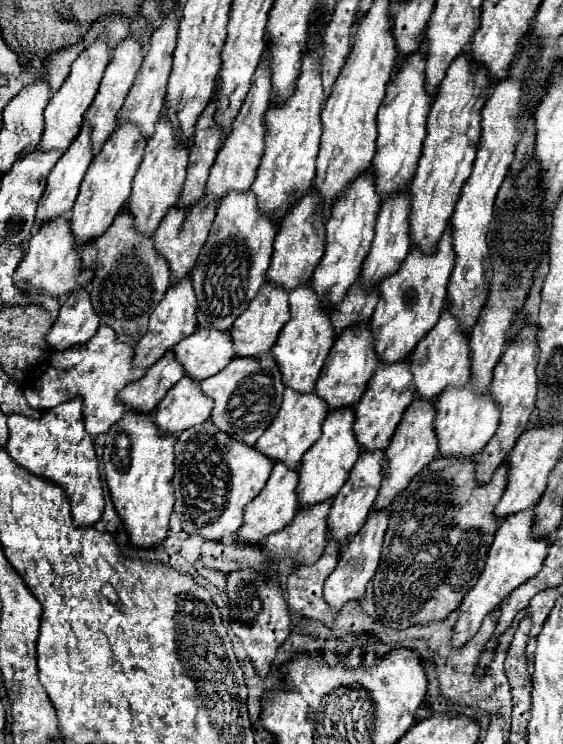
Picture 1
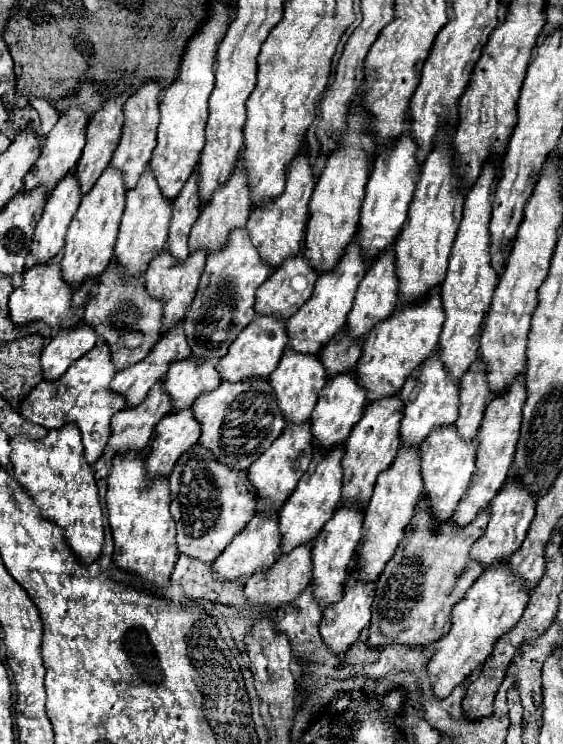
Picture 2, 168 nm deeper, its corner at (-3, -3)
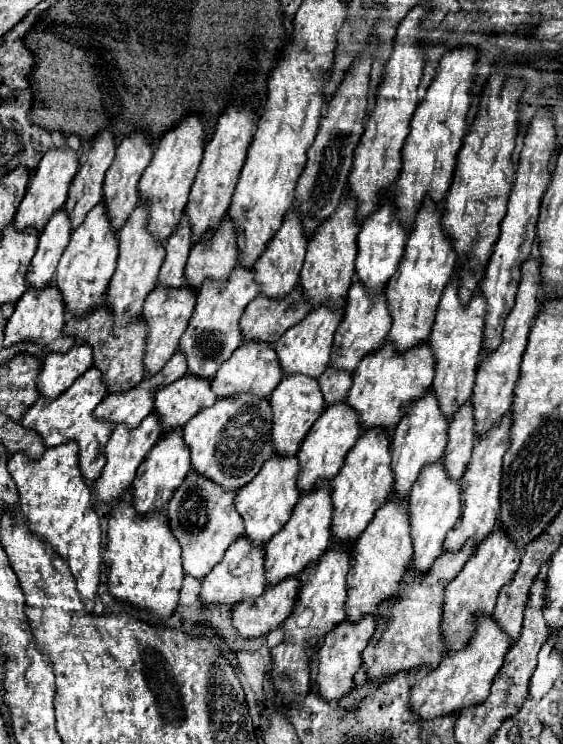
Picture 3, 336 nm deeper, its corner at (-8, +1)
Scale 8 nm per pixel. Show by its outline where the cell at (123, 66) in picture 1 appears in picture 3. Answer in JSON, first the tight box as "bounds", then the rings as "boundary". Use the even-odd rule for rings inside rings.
{"bounds":[65,130,115,228],"boundary":[[[101,130],[91,140],[87,162],[75,174],[69,188],[69,198],[65,202],[73,228],[77,228],[85,220],[87,212],[103,198],[103,178],[113,158],[115,158],[115,134],[109,130]]]}

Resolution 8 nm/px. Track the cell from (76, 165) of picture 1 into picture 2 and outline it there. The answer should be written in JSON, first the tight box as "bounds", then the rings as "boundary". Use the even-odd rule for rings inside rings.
{"bounds":[30,174,80,264],"boundary":[[[68,174],[68,178],[64,178],[64,182],[60,182],[60,186],[48,196],[46,200],[46,208],[44,214],[34,230],[34,242],[30,242],[30,254],[34,256],[34,264],[48,264],[52,258],[56,258],[64,246],[64,236],[68,230],[68,224],[72,220],[72,216],[76,214],[80,204],[80,190],[76,190],[76,178],[72,178],[72,174]]]}

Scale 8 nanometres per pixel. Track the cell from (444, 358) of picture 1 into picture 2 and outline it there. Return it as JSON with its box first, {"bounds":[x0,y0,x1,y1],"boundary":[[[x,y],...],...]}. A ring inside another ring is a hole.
{"bounds":[400,354,458,448],"boundary":[[[436,354],[414,370],[414,374],[402,386],[400,398],[404,402],[404,416],[400,422],[400,440],[404,446],[418,448],[434,428],[456,422],[458,384],[452,386],[452,382],[448,382],[448,374],[444,374],[444,366],[440,366],[440,358],[436,358]]]}

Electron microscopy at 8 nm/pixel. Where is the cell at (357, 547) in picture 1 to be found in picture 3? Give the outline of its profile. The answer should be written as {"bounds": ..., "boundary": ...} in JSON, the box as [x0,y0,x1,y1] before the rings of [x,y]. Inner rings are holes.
{"bounds":[317,616,375,700],"boundary":[[[365,616],[359,622],[349,622],[343,620],[339,622],[331,634],[325,634],[321,648],[317,650],[317,660],[319,660],[319,674],[317,674],[317,690],[321,692],[321,696],[325,698],[335,698],[339,700],[341,696],[345,696],[351,686],[353,686],[353,676],[361,666],[361,652],[367,646],[369,638],[373,636],[375,630],[375,618],[373,616]]]}

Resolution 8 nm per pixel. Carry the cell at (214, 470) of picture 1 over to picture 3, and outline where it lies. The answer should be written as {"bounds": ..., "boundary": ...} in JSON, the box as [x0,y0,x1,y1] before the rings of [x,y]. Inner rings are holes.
{"bounds":[167,470,245,578],"boundary":[[[189,470],[185,482],[177,488],[177,494],[167,504],[167,516],[175,538],[183,548],[183,570],[193,578],[203,578],[211,572],[215,564],[221,562],[225,550],[245,534],[245,526],[241,526],[241,514],[237,514],[233,506],[235,490],[225,490],[217,486],[211,478],[197,474],[197,470]]]}

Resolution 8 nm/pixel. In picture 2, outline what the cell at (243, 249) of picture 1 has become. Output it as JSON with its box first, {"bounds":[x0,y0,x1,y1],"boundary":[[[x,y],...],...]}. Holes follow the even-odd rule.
{"bounds":[184,230,270,360],"boundary":[[[234,230],[228,246],[220,254],[212,254],[206,260],[206,268],[200,278],[200,286],[192,306],[184,318],[184,334],[190,344],[190,358],[218,360],[222,358],[236,336],[254,318],[254,294],[260,284],[270,276],[270,268],[262,262],[258,250],[252,246],[246,230]]]}

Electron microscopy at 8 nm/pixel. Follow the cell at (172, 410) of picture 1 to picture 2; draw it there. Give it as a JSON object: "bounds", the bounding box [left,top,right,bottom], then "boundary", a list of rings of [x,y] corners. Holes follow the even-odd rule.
{"bounds":[146,408,200,482],"boundary":[[[184,408],[178,414],[164,416],[148,444],[146,472],[148,482],[158,476],[170,476],[178,458],[190,450],[200,438],[200,426],[192,418],[192,410]]]}

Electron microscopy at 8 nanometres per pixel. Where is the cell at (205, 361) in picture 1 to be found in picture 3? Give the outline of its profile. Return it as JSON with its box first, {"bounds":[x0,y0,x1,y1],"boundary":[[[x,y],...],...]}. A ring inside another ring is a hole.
{"bounds":[155,374,217,430],"boundary":[[[187,374],[157,390],[155,410],[161,416],[163,430],[185,426],[201,408],[215,404],[217,396],[209,390],[209,382],[207,378],[193,378],[193,374]]]}

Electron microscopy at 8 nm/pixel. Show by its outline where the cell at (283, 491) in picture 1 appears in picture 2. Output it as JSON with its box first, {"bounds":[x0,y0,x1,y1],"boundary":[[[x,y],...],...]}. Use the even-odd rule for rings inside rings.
{"bounds":[212,514,280,582],"boundary":[[[256,514],[244,532],[240,532],[230,546],[214,560],[212,564],[212,576],[218,582],[232,582],[240,578],[250,578],[256,572],[266,572],[272,568],[280,554],[280,532],[278,532],[278,516],[272,514],[272,518],[264,518],[262,514]]]}

